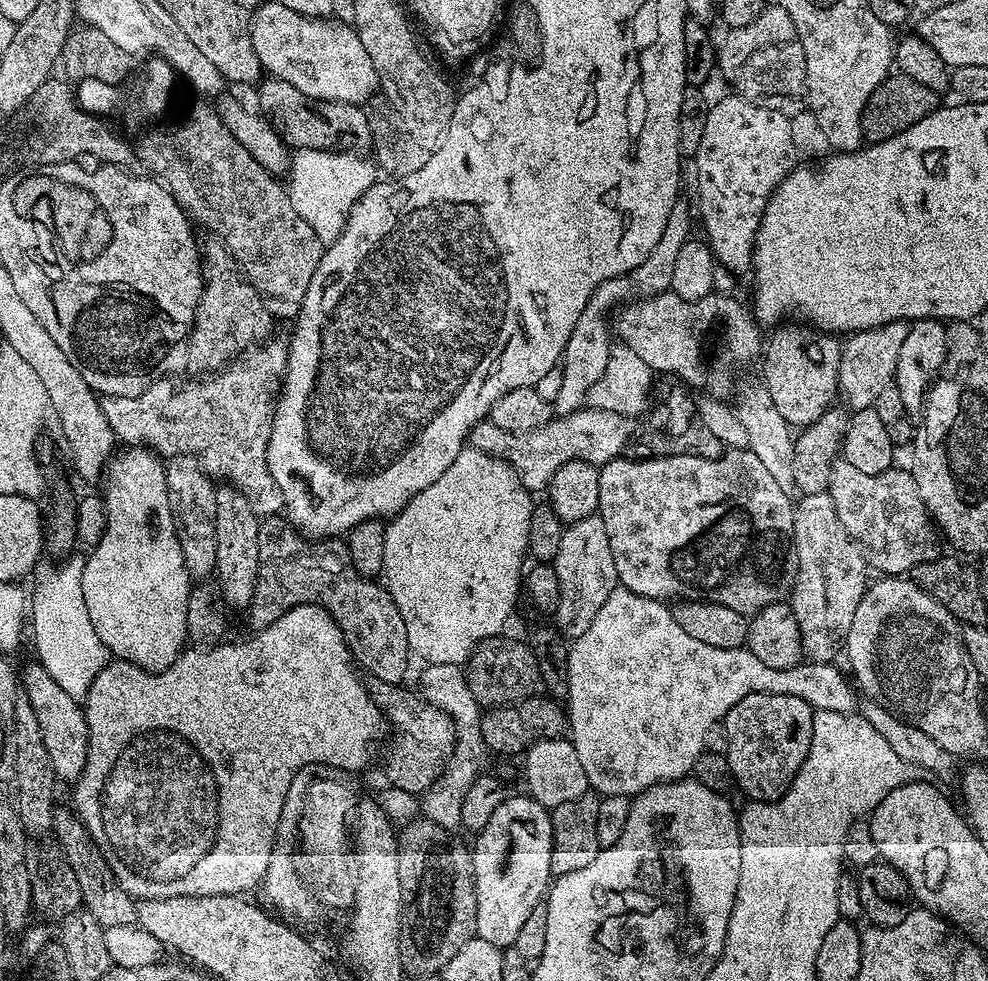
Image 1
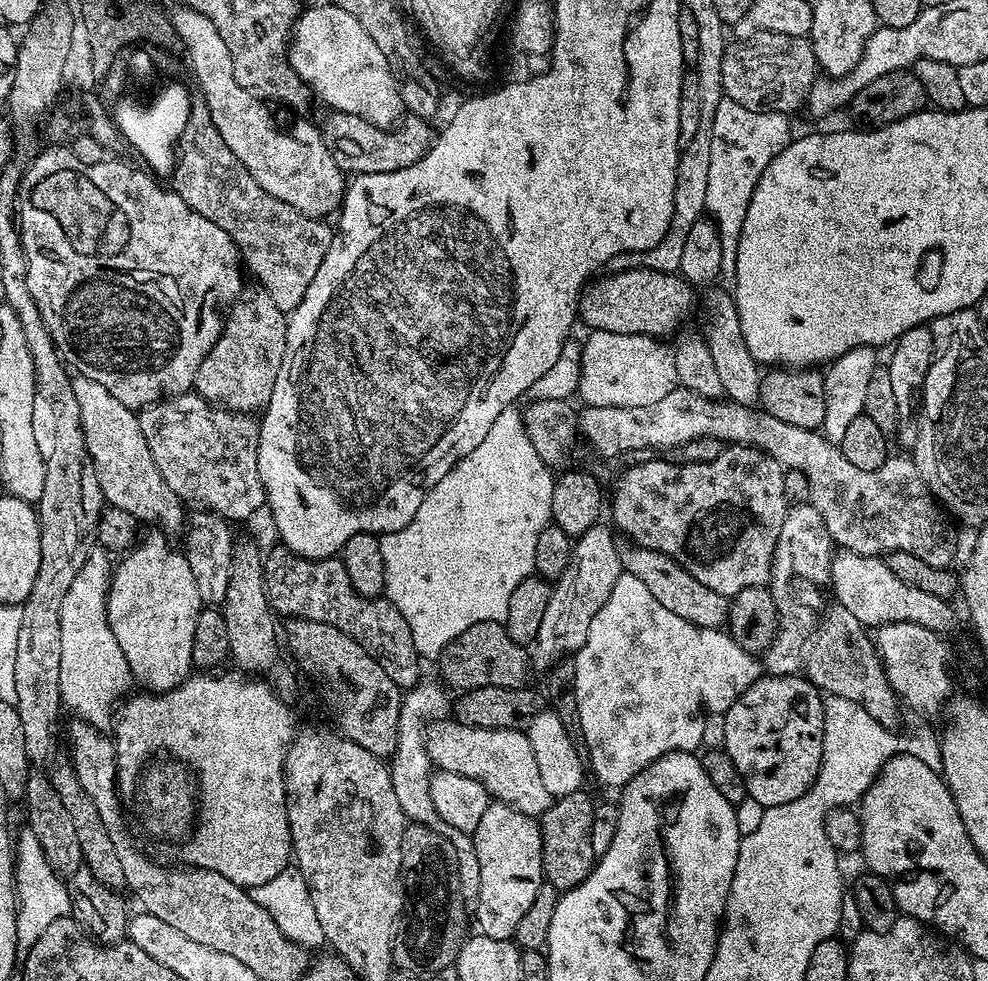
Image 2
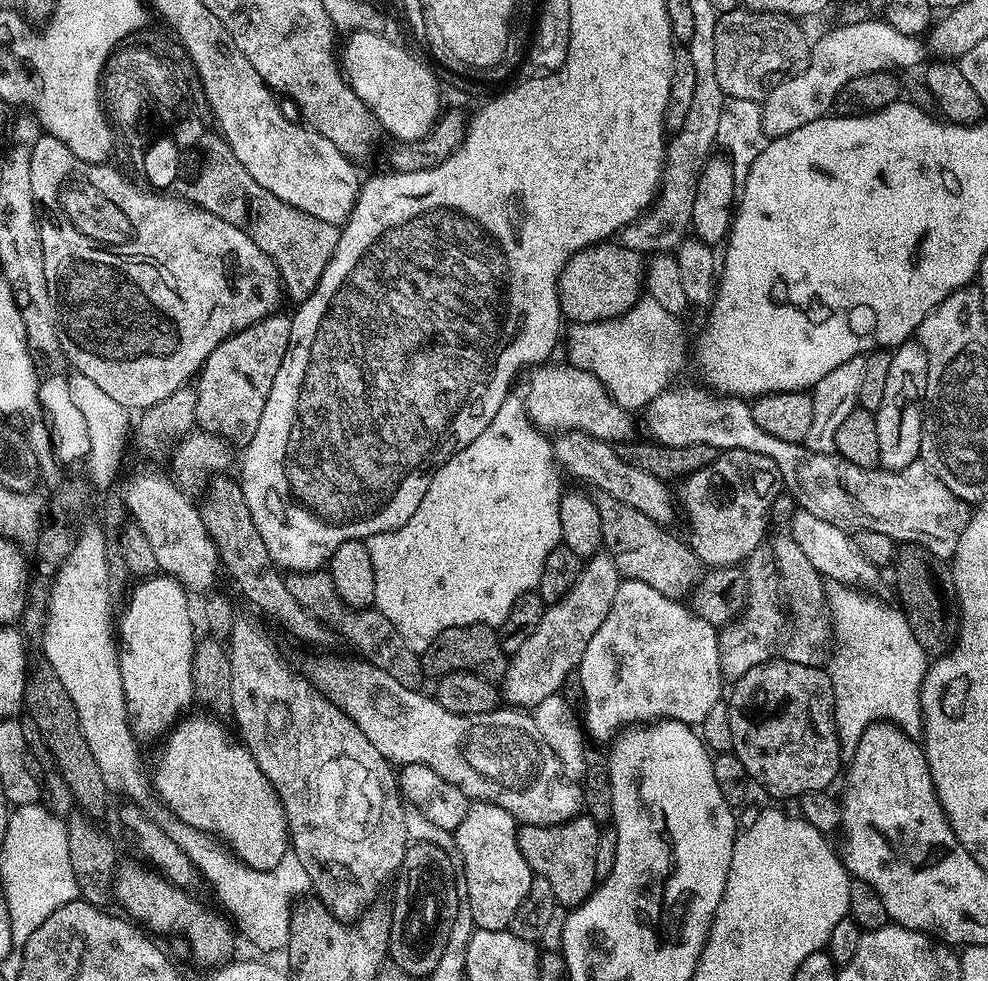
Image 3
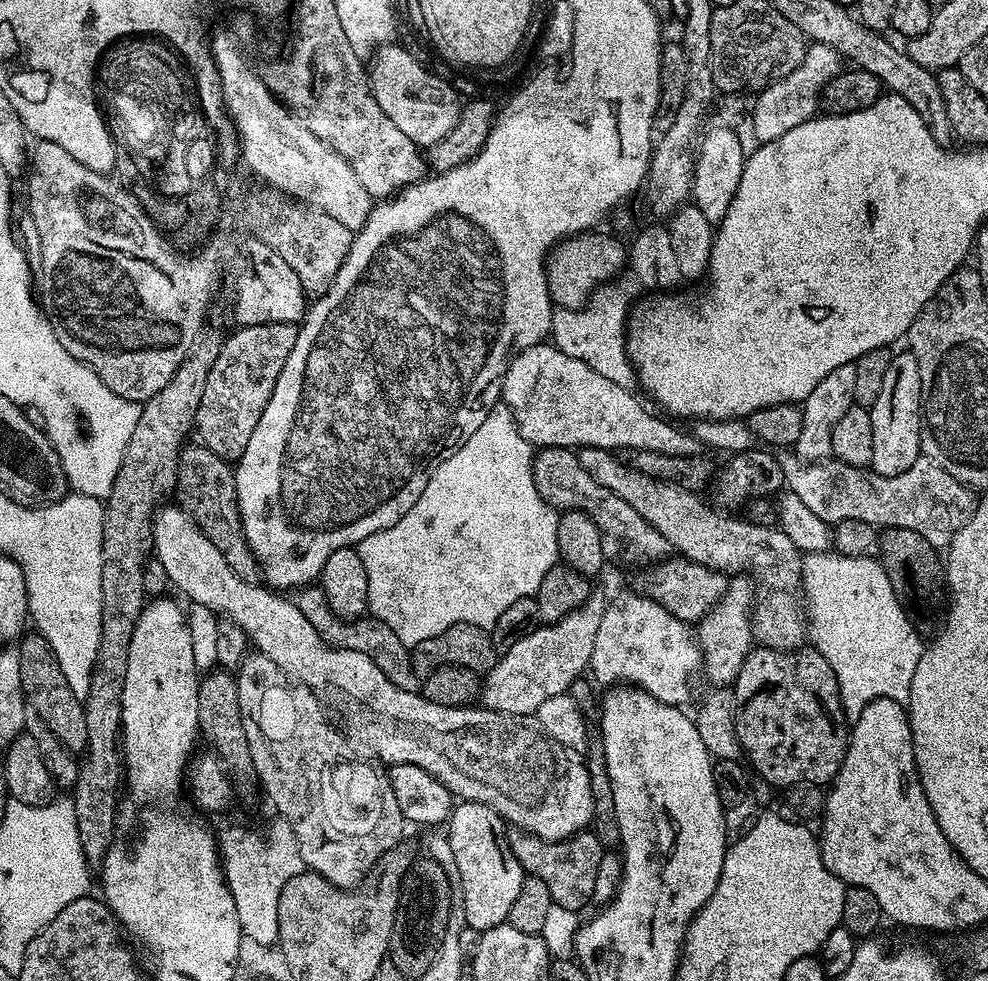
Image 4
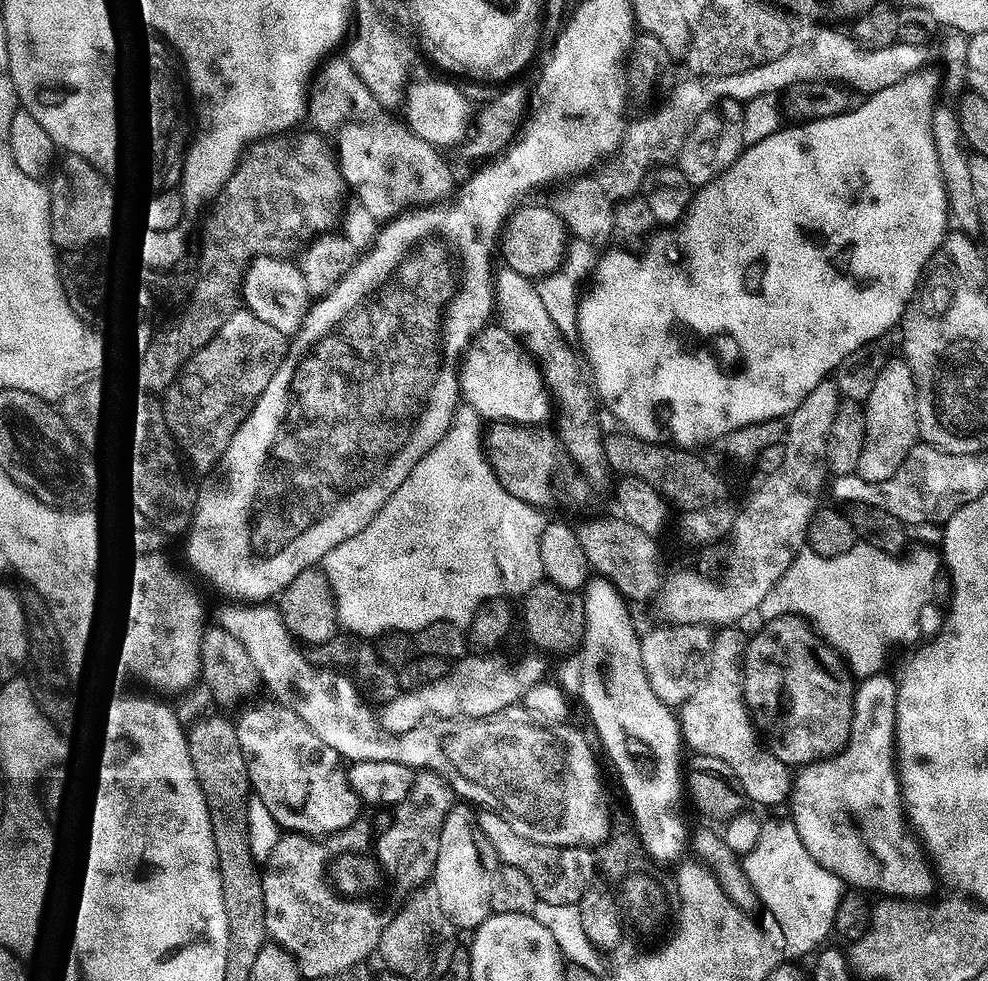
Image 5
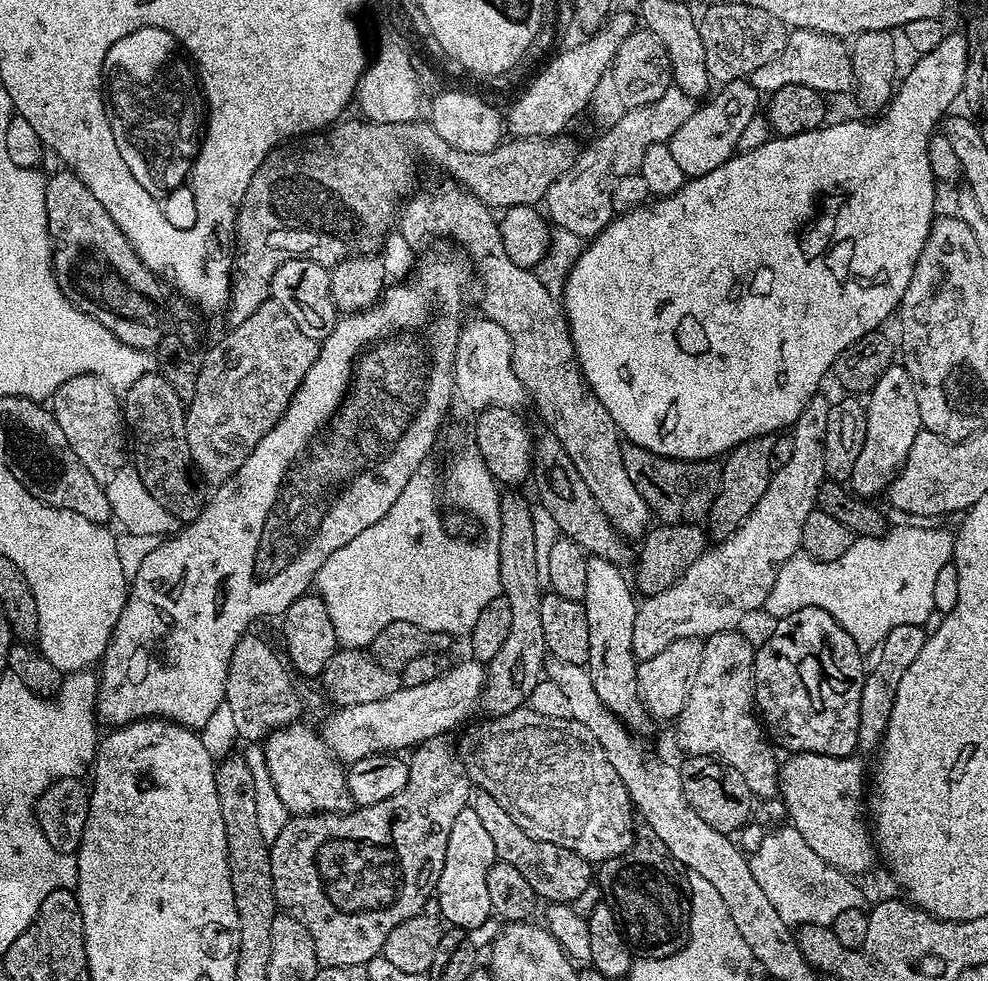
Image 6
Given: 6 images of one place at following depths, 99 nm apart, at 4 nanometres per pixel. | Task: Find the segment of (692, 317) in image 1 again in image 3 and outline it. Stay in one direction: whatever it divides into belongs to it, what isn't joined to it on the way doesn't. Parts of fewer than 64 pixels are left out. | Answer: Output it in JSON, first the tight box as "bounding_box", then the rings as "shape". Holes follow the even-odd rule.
{"bounding_box":[560,242,646,325],"shape":[[[619,242],[596,244],[572,256],[560,275],[560,314],[573,325],[600,323],[624,316],[645,291],[646,263],[641,253]]]}

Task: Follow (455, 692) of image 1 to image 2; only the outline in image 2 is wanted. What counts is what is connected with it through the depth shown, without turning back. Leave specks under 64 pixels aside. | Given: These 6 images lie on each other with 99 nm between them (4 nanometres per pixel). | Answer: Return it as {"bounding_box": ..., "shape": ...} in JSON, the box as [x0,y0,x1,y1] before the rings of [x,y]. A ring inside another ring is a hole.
{"bounding_box":[390,682,482,902],"shape":[[[421,682],[415,688],[409,688],[403,693],[400,705],[400,738],[398,747],[390,760],[392,785],[394,786],[394,794],[398,798],[398,806],[402,806],[405,817],[411,823],[430,826],[430,830],[434,830],[434,834],[442,834],[442,838],[446,838],[446,842],[450,842],[450,846],[454,846],[454,854],[458,862],[458,874],[460,875],[460,886],[470,886],[472,902],[475,902],[478,898],[478,886],[482,882],[482,874],[478,870],[475,839],[469,833],[450,826],[450,822],[446,822],[442,818],[442,814],[438,814],[434,810],[434,798],[430,798],[430,779],[422,778],[420,780],[420,756],[422,760],[420,735],[422,725],[425,722],[435,721],[437,718],[447,717],[450,712],[450,700],[448,704],[448,696],[443,692],[445,689],[439,683],[437,684]]]}

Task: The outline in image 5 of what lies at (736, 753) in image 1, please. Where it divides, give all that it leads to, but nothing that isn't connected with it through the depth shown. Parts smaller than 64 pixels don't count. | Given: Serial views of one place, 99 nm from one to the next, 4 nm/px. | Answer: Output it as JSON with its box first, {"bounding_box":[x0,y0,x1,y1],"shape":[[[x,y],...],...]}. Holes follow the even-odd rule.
{"bounding_box":[742,616,854,766],"shape":[[[779,616],[773,620],[763,621],[753,636],[745,643],[742,653],[742,675],[744,678],[744,705],[748,707],[748,714],[752,717],[752,723],[769,752],[774,754],[783,764],[789,766],[803,766],[814,764],[817,760],[831,760],[845,748],[850,738],[852,729],[852,693],[854,691],[854,677],[848,671],[847,664],[841,660],[839,654],[830,647],[826,641],[816,635],[816,629],[802,619],[801,616]]]}

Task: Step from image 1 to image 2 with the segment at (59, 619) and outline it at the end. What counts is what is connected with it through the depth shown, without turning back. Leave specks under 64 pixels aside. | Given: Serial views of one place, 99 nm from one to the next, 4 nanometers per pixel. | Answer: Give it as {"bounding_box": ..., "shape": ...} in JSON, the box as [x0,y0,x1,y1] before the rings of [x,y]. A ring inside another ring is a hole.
{"bounding_box":[60,568,132,730],"shape":[[[84,568],[78,570],[77,576],[80,580],[74,578],[76,588],[70,588],[72,596],[65,596],[61,606],[60,698],[75,719],[104,730],[107,724],[109,727],[113,723],[118,701],[129,691],[132,671],[118,646],[118,638],[114,638],[108,625],[108,588],[84,588],[84,584],[88,584],[88,580],[84,580]]]}

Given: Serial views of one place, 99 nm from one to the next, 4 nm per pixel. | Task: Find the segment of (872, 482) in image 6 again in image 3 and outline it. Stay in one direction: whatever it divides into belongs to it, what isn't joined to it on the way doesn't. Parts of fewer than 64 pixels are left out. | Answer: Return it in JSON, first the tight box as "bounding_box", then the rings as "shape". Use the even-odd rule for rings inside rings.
{"bounding_box":[874,338,928,472],"shape":[[[913,338],[892,352],[890,370],[886,373],[886,391],[882,394],[882,406],[874,413],[878,426],[879,467],[893,472],[920,460],[924,408],[922,401],[928,377],[928,355],[920,341]]]}

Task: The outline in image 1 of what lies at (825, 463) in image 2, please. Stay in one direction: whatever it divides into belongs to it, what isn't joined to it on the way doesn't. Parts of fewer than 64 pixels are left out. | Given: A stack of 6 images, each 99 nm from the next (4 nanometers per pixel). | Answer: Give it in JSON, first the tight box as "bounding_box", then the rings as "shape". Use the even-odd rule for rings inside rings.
{"bounding_box":[468,406,941,576],"shape":[[[585,406],[566,416],[549,419],[537,428],[520,432],[502,430],[490,420],[483,420],[469,432],[468,440],[477,451],[507,461],[523,476],[528,490],[538,492],[547,489],[559,466],[566,462],[581,460],[599,466],[617,459],[623,453],[620,451],[624,447],[625,451],[633,439],[631,422],[627,415]],[[840,458],[832,465],[827,489],[836,511],[834,519],[837,525],[869,553],[872,551],[876,555],[877,566],[881,568],[879,571],[889,576],[911,573],[914,566],[936,559],[941,551],[938,529],[922,502],[922,494],[918,494],[916,479],[912,477],[911,471],[899,472],[898,468],[893,466],[882,474],[862,474],[862,470],[857,470],[850,466],[850,462]]]}

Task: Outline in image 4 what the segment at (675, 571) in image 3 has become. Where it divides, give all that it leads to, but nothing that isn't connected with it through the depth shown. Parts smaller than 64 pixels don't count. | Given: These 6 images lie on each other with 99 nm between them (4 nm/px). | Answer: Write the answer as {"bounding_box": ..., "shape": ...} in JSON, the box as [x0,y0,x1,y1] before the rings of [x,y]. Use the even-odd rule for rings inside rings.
{"bounding_box":[532,448,670,566],"shape":[[[541,448],[532,461],[534,482],[544,503],[557,510],[584,512],[598,526],[602,538],[602,554],[605,561],[616,566],[624,564],[644,564],[652,566],[669,555],[670,545],[634,506],[622,502],[614,490],[606,490],[602,482],[597,482],[586,474],[579,455],[570,448]]]}

